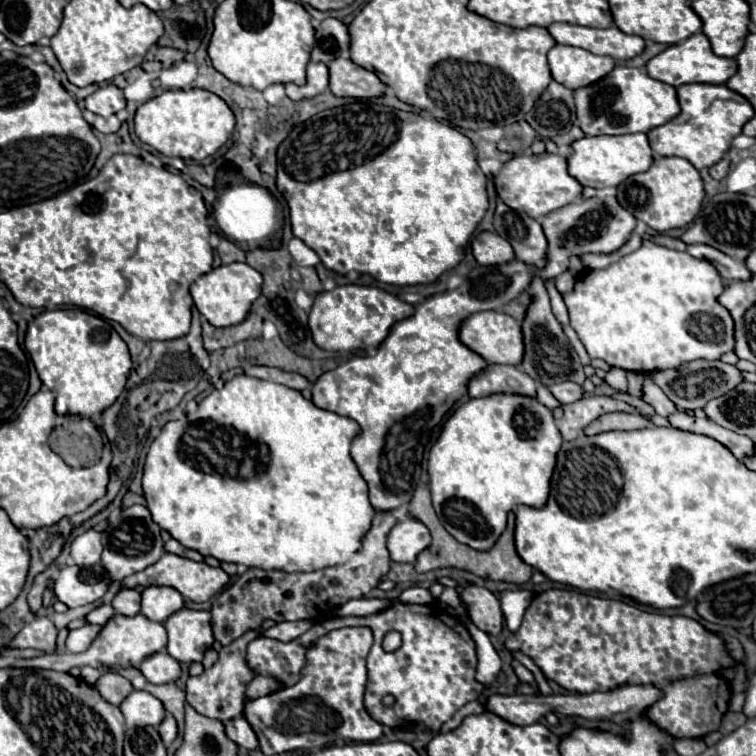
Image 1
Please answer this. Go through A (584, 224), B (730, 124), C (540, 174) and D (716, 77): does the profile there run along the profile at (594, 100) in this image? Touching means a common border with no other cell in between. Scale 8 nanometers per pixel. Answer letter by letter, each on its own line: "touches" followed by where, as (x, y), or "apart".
A: apart
B: touches (670, 119)
C: apart
D: touches (659, 79)

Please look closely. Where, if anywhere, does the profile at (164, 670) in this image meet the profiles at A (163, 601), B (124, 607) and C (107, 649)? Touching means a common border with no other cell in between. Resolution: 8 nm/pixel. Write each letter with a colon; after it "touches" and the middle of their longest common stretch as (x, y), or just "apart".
A: apart
B: apart
C: touches (150, 655)

